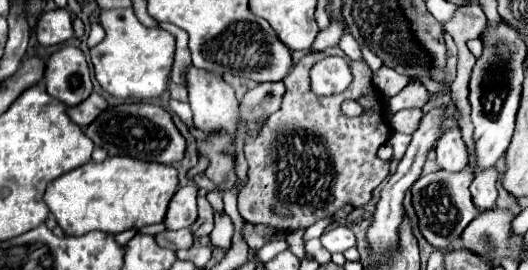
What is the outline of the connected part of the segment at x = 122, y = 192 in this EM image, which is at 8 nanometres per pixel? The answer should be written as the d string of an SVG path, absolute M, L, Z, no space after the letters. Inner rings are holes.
M108 156L100 164L88 162L50 182L44 202L66 236L80 236L90 230L120 234L130 228L140 230L144 226L162 224L176 190L178 176L174 166Z

